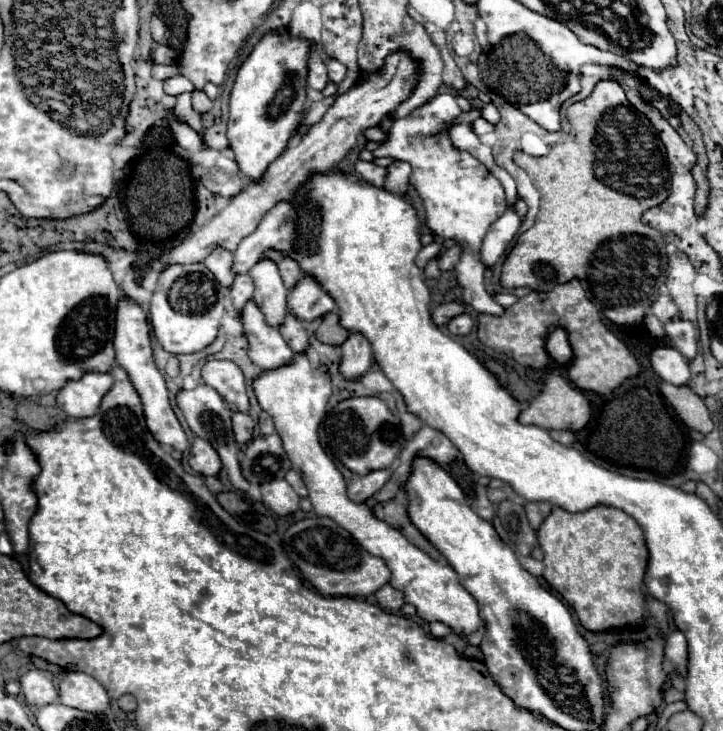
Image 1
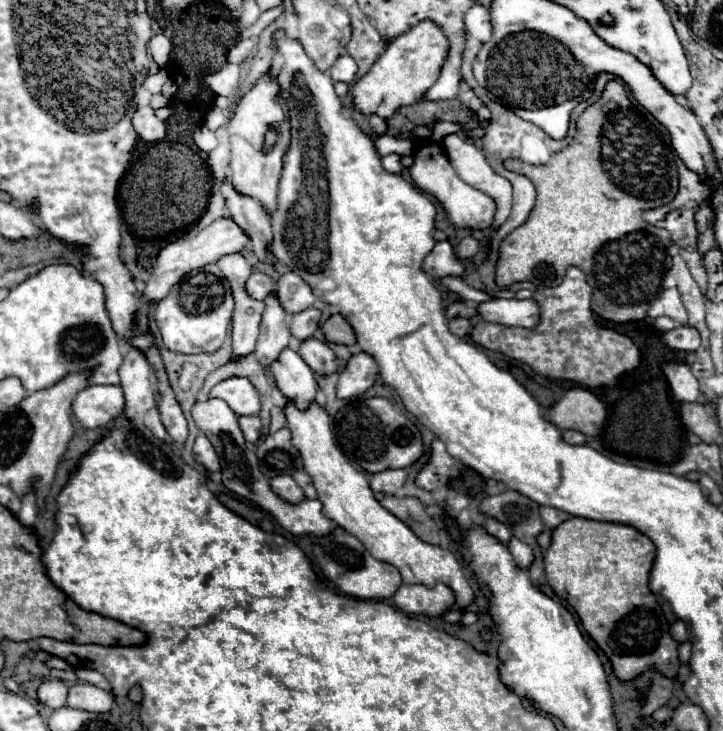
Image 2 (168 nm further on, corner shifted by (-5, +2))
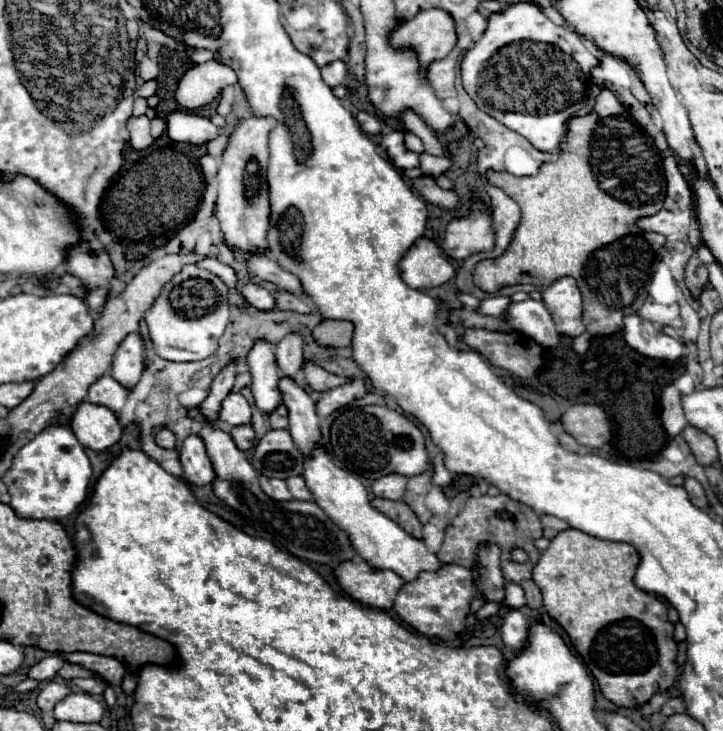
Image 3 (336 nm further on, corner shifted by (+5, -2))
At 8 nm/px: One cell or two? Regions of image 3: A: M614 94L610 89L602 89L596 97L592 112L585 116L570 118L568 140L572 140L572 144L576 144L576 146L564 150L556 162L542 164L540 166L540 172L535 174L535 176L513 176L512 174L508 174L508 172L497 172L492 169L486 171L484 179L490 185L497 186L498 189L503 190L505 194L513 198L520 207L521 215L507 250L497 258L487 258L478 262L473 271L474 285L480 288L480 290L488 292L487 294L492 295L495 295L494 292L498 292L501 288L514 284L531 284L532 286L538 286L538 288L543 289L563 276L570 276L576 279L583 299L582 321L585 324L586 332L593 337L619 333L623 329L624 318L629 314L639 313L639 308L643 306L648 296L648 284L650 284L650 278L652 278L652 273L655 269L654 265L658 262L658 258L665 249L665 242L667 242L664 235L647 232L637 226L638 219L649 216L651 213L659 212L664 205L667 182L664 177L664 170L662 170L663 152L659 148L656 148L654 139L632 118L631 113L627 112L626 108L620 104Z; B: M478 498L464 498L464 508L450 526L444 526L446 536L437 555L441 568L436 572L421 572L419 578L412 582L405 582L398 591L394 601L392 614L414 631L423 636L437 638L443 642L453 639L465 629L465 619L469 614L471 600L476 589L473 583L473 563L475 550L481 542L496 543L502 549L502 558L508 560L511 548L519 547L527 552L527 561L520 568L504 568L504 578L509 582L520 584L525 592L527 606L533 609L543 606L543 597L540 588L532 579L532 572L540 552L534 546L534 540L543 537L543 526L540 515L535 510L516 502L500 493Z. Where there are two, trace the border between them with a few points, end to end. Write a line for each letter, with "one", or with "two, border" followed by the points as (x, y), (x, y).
A: one
B: two, border (443, 564), (457, 563), (470, 569)

